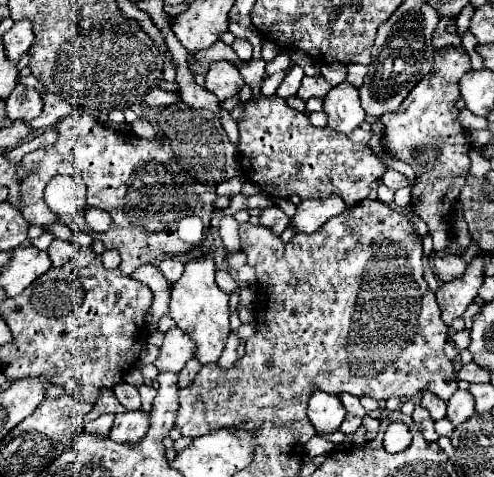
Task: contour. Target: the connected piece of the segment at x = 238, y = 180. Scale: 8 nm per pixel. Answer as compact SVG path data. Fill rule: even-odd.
M236 176L236 178L232 178L232 180L226 180L224 184L218 184L218 186L216 186L216 194L218 194L218 196L234 196L234 194L240 192L242 182L244 182L242 176Z

